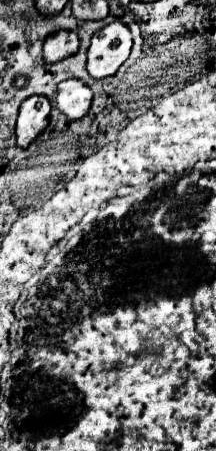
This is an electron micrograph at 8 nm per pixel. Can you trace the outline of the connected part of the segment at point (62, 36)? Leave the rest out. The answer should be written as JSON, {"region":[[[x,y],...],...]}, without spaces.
{"region":[[[60,29],[60,31],[46,37],[44,59],[46,59],[46,63],[56,63],[56,61],[62,61],[62,59],[74,55],[78,49],[80,49],[78,35],[74,31]]]}

